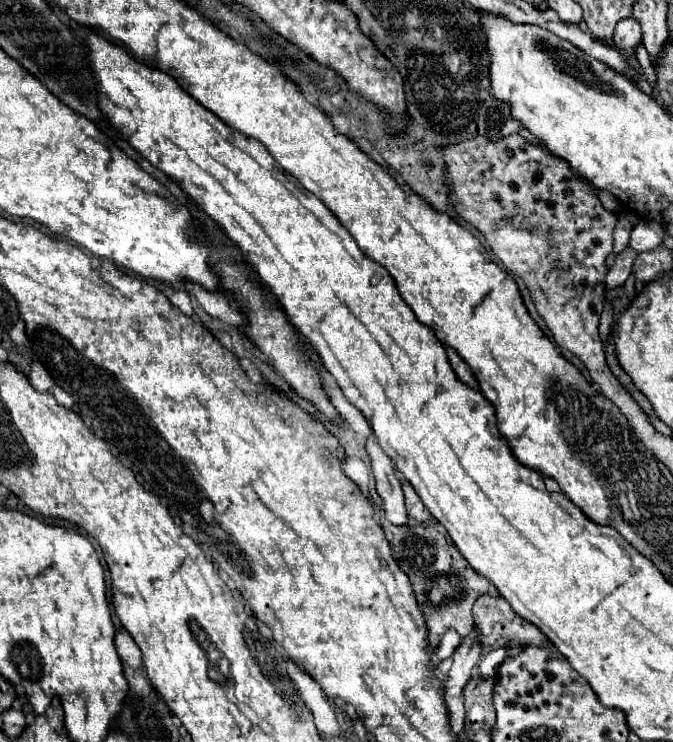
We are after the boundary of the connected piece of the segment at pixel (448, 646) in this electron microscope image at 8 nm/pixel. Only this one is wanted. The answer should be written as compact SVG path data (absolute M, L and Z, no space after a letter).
M448 631L448 635L444 635L444 637L440 639L438 647L436 647L436 655L438 655L438 659L440 659L440 661L448 659L448 657L454 653L454 649L458 647L458 643L460 643L458 633L456 633L456 631Z

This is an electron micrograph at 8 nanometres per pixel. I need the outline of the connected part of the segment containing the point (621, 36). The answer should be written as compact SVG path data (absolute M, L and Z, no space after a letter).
M634 17L622 19L622 21L616 25L614 45L616 45L618 49L622 49L622 51L634 51L640 41L642 41L642 29L640 29L640 25L636 23Z

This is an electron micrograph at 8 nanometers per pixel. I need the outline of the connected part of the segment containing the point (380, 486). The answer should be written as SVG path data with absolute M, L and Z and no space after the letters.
M374 433L368 435L366 451L368 451L372 473L374 473L374 479L376 479L376 491L380 495L382 503L384 503L386 519L392 525L400 525L400 527L408 525L408 513L406 513L406 507L404 507L400 475L394 467L394 461L378 445Z

